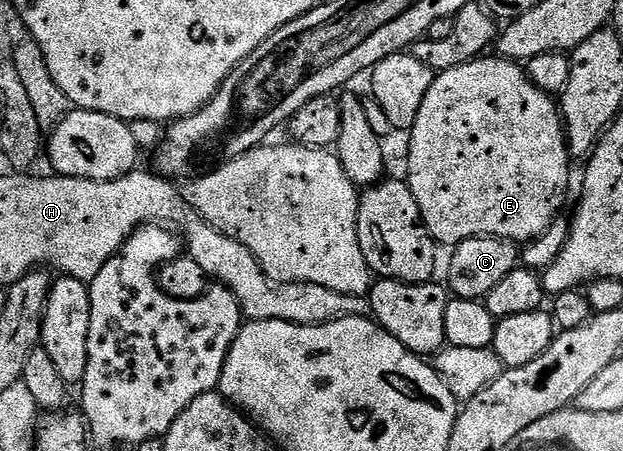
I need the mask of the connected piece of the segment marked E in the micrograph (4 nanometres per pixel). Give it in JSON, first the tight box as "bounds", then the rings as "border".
{"bounds":[406,54,570,246],"border":[[[486,54],[476,60],[470,60],[464,66],[444,70],[435,75],[428,94],[424,94],[424,106],[416,114],[414,127],[409,129],[410,153],[406,156],[408,183],[416,202],[422,211],[422,222],[439,245],[457,246],[474,236],[499,236],[501,240],[529,242],[549,230],[554,221],[563,215],[566,195],[570,192],[570,147],[567,144],[566,125],[555,97],[540,90],[530,80],[529,71],[521,63],[507,60],[497,54]]]}

